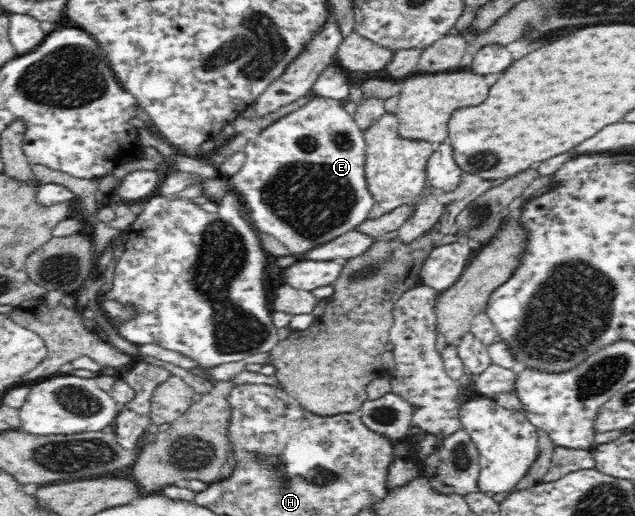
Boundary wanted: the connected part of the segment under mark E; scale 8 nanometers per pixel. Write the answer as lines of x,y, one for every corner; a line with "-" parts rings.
315,96
309,103
303,105
298,110
295,110
286,116
283,116
275,123
265,128
259,135
252,135
245,145
244,153
246,154
246,161
243,168
236,172
233,176
228,178
229,190
237,193
239,201
245,210
248,220
255,225
261,232
275,236
281,244
284,244
289,250
289,254
294,257
301,256
303,252
315,248
317,245
325,244
353,230
355,226
359,226
361,222
368,219
370,210
375,204
372,194
369,192
364,166
366,163
366,148
367,142
364,140
359,125
355,122
354,116
347,113
343,107
344,100
335,100
331,98
323,98

